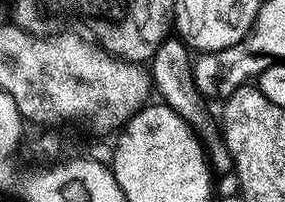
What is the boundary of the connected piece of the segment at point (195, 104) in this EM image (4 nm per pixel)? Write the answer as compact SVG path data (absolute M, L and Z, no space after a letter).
M170 36L155 48L151 61L147 69L151 79L152 89L155 91L164 105L169 106L184 122L193 129L193 135L201 141L201 146L205 150L205 156L209 160L209 169L214 175L234 173L233 157L225 143L225 137L221 135L221 128L215 114L209 111L210 103L205 95L199 92L193 76L194 55L190 47L181 38Z

